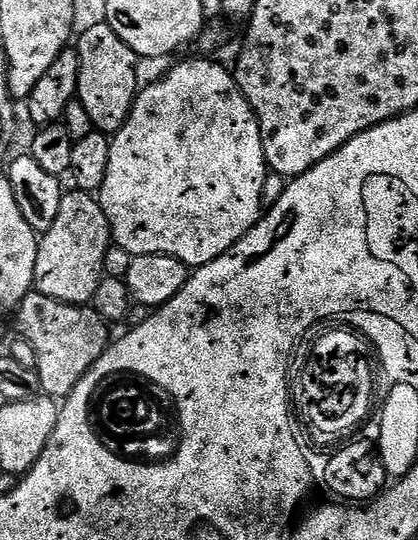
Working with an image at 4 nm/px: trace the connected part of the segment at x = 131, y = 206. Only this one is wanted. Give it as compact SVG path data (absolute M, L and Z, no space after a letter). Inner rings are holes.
M181 61L162 81L149 85L140 90L133 101L133 109L126 119L125 125L118 133L111 137L111 163L107 163L107 179L103 179L99 190L99 200L103 211L109 220L109 232L112 240L119 247L123 247L134 257L139 255L171 255L190 267L200 267L219 259L243 235L247 235L263 216L261 196L263 195L263 183L267 166L263 155L263 139L261 128L257 122L257 116L253 114L253 108L247 103L243 91L237 86L232 72L224 69L217 61Z

